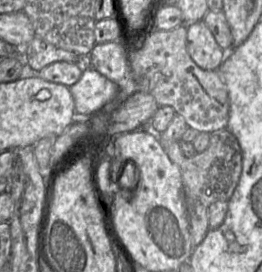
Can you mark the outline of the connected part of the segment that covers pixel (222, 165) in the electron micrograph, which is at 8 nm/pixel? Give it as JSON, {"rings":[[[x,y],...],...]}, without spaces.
{"rings":[[[226,128],[210,133],[205,151],[186,158],[175,141],[160,141],[169,159],[179,168],[182,177],[184,200],[187,209],[189,232],[193,246],[202,242],[209,230],[208,209],[216,201],[229,201],[241,176],[242,154],[236,137]]]}

